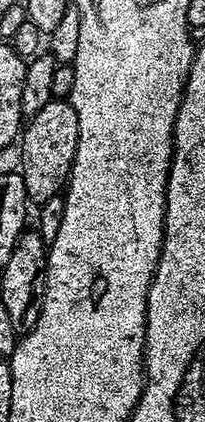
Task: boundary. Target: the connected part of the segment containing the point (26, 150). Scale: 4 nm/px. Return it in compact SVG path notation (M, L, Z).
M54 100L43 104L33 118L24 123L19 135L23 184L27 188L30 203L40 204L58 197L64 191L75 160L79 144L79 116L67 100Z

